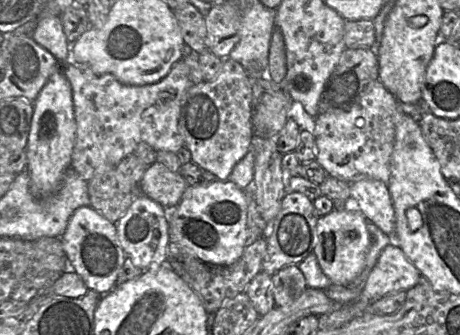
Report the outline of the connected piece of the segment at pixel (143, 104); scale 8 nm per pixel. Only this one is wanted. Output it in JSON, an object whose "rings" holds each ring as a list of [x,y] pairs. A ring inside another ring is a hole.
{"rings":[[[183,58],[179,59],[169,73],[160,81],[148,85],[126,85],[111,74],[97,75],[88,65],[67,63],[63,65],[64,74],[72,88],[72,100],[76,123],[76,137],[71,155],[71,167],[86,182],[95,175],[117,167],[124,157],[132,154],[136,146],[145,142],[155,151],[176,153],[184,146],[179,131],[179,118],[187,89],[191,85],[189,67]]]}

